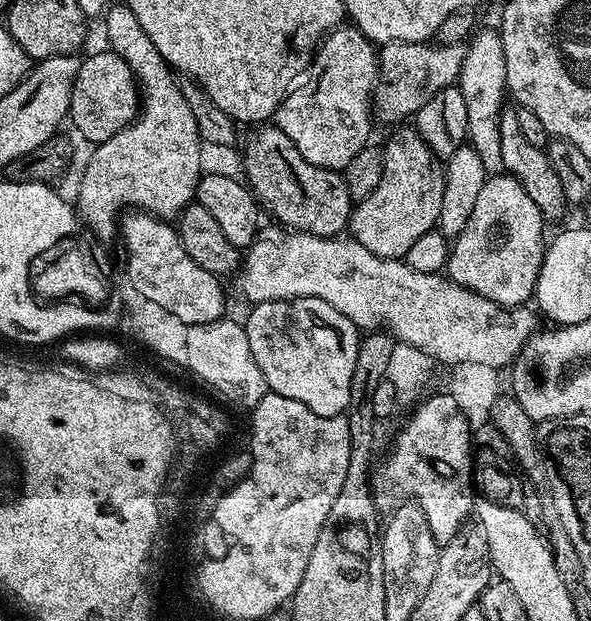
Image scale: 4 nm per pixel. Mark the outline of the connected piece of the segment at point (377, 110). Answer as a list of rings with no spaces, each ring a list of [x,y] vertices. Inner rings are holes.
[[[384,42],[378,50],[378,80],[372,95],[372,114],[382,122],[402,124],[413,119],[436,92],[455,85],[466,46],[428,42]],[[406,118],[406,119],[405,119]]]

